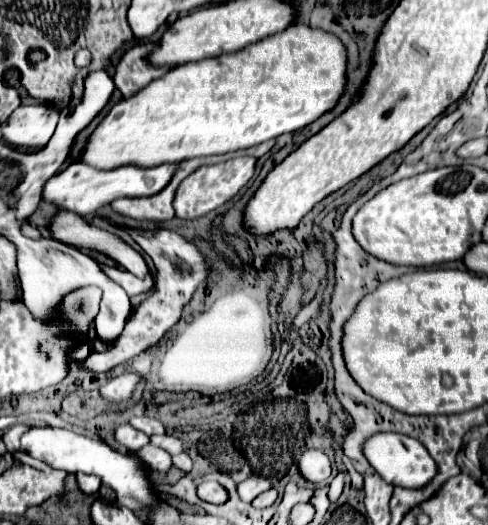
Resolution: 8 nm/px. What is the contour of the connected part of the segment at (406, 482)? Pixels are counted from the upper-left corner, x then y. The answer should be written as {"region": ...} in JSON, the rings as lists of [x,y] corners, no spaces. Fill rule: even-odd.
{"region":[[[379,433],[369,437],[369,441],[365,443],[365,457],[375,467],[375,471],[395,487],[423,489],[439,473],[439,467],[435,465],[435,459],[427,453],[427,449],[419,441],[399,433]]]}

